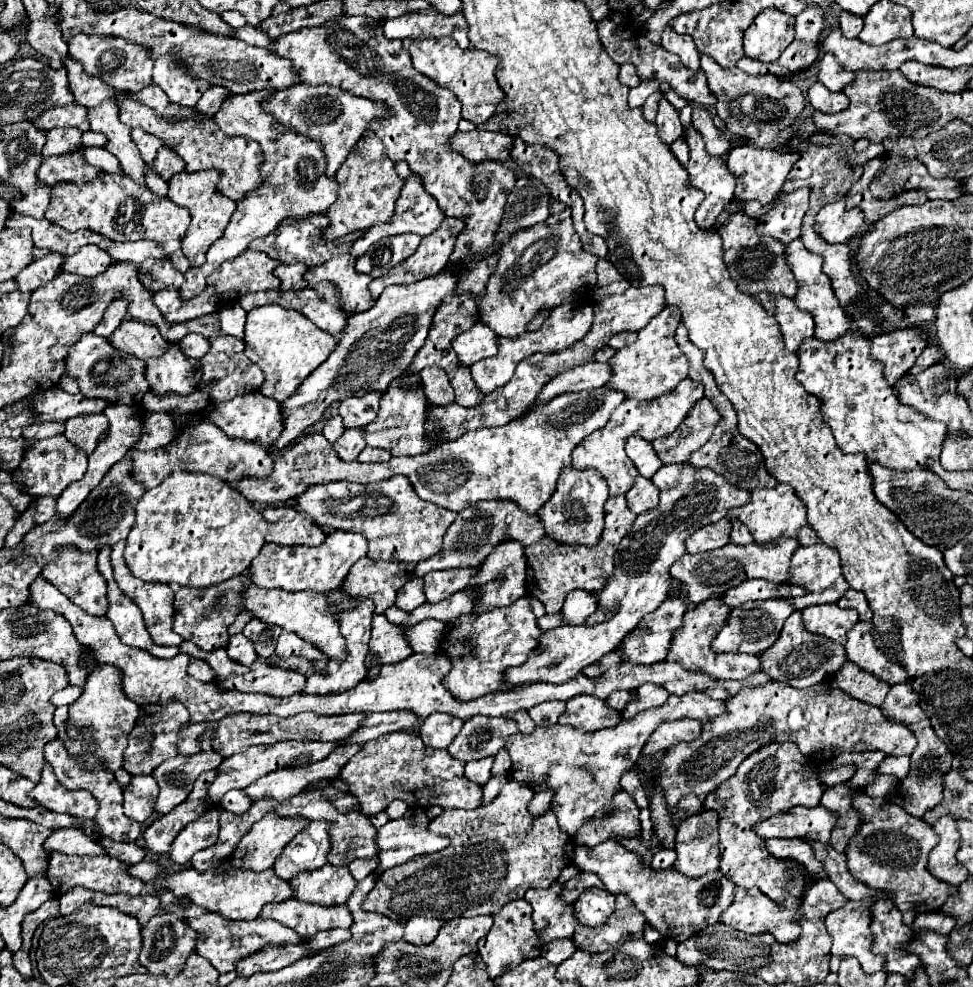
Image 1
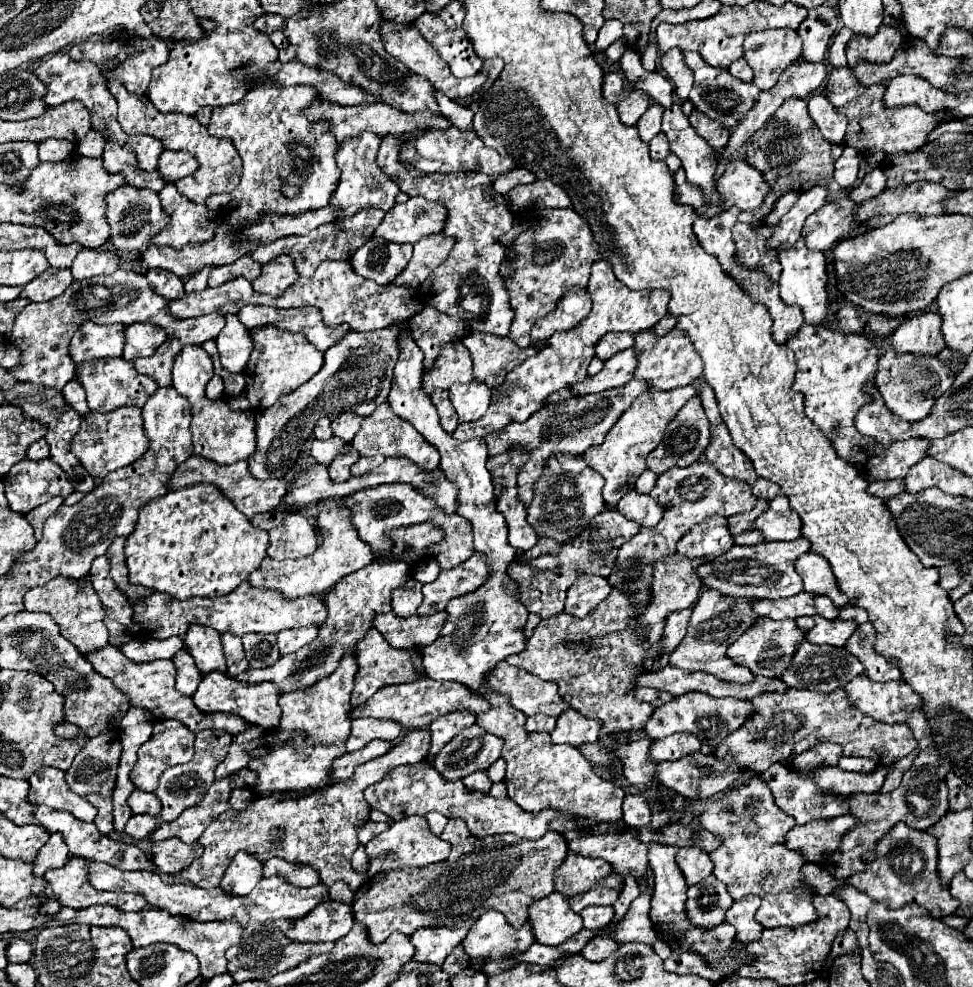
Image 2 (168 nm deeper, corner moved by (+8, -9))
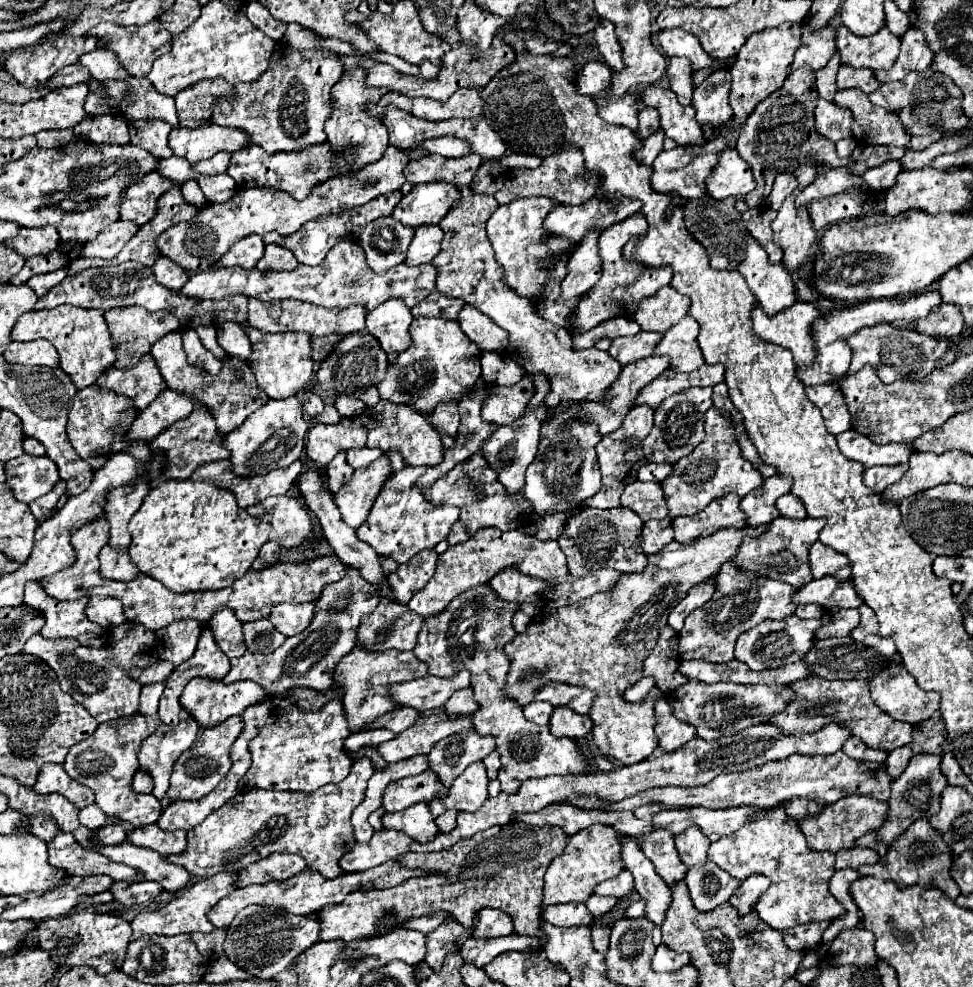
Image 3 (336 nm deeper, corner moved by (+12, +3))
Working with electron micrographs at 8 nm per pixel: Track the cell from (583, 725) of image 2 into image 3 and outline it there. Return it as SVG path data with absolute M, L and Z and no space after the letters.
M570 706L554 708L550 718L550 732L554 736L568 736L568 738L586 738L594 728L594 722L588 714L578 714Z

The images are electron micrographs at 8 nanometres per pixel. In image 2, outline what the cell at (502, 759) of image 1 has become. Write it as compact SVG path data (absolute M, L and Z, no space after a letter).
M500 758L500 760L496 760L488 770L486 770L486 774L488 774L488 778L492 780L492 782L502 782L504 780L504 774L506 774L506 762Z

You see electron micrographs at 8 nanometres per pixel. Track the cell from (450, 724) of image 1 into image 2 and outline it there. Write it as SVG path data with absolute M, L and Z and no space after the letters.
M454 712L454 714L446 714L446 716L440 716L438 720L434 720L430 724L432 748L430 748L428 760L432 760L436 756L436 752L442 748L442 744L450 742L460 730L472 726L474 720L476 720L474 712Z

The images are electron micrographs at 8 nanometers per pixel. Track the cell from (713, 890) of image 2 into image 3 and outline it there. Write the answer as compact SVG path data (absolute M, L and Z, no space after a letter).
M706 862L686 872L686 886L694 906L700 912L708 912L728 902L728 898L740 886L740 880L734 880L728 872L714 866L712 862Z

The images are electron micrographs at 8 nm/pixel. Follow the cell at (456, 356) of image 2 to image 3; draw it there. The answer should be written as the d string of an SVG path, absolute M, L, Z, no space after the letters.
M416 318L410 326L412 346L390 364L382 384L378 384L380 398L392 400L396 404L414 404L422 412L432 412L438 402L458 400L466 388L470 388L476 378L480 378L480 356L474 344L460 330L458 322L442 318Z

